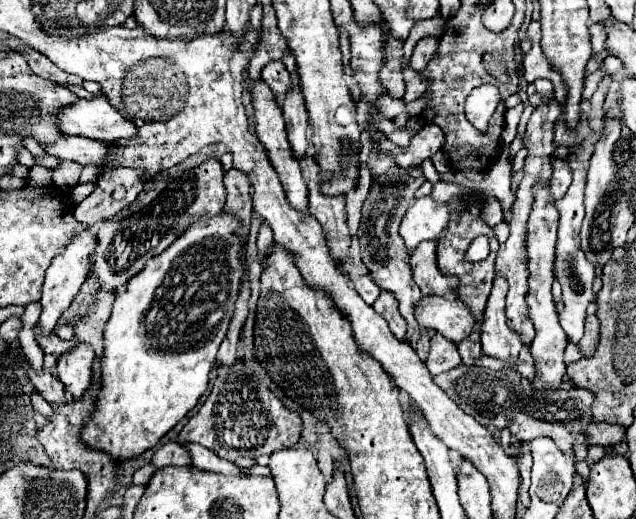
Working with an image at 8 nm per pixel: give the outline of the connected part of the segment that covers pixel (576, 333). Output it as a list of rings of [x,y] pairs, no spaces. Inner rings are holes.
[[[605,75],[597,87],[597,93],[591,97],[591,113],[589,113],[589,127],[591,133],[587,135],[587,139],[583,139],[583,143],[567,157],[569,167],[573,171],[573,183],[567,191],[567,195],[563,199],[559,199],[555,203],[555,207],[559,207],[559,239],[557,239],[557,261],[555,261],[555,271],[557,271],[557,279],[561,279],[563,285],[563,303],[565,307],[559,311],[559,323],[567,335],[569,343],[577,343],[583,337],[583,321],[585,321],[585,309],[587,305],[595,299],[591,285],[593,285],[593,277],[595,277],[595,267],[585,259],[581,247],[579,247],[579,227],[585,215],[583,209],[583,191],[585,191],[585,181],[587,181],[587,167],[589,167],[589,159],[593,153],[593,147],[599,139],[599,133],[603,129],[603,101],[605,101],[605,91],[609,87],[609,75]]]

